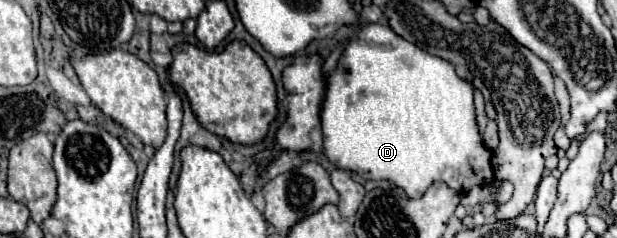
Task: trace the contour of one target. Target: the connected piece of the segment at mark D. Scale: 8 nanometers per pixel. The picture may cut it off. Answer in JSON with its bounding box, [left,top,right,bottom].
[322,23,494,199]

